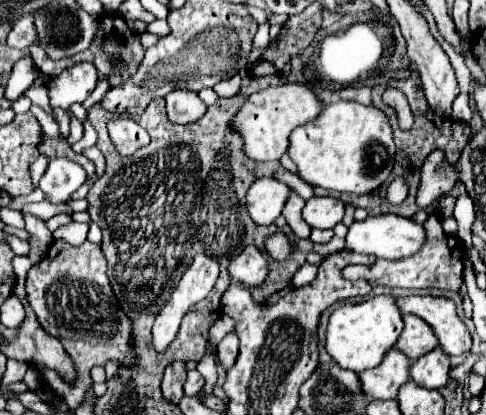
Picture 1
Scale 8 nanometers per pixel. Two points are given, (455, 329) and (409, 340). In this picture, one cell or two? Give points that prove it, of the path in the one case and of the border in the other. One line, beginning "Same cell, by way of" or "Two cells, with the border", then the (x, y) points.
Two cells, with the border (403, 313), (416, 314), (423, 318), (431, 326), (432, 331), (435, 332), (439, 346)

